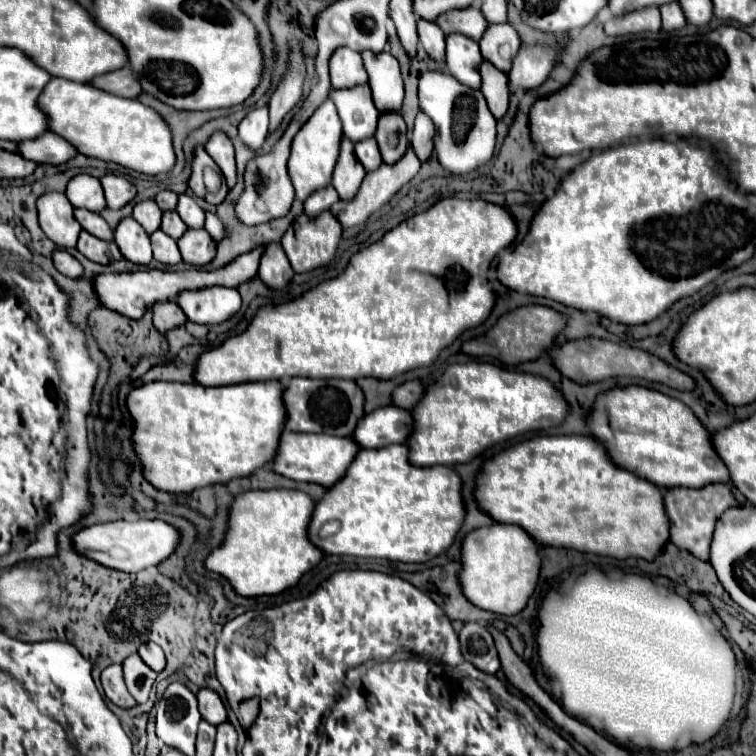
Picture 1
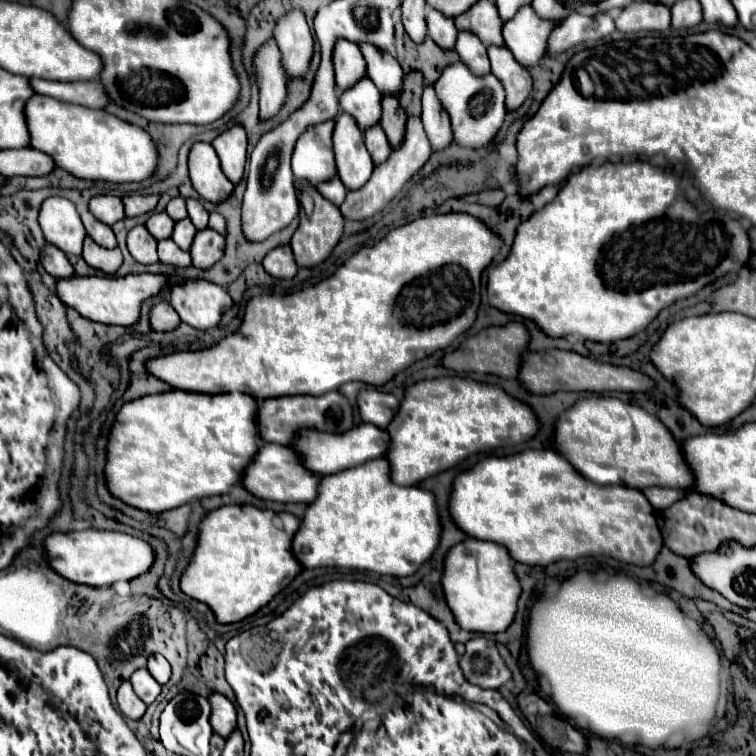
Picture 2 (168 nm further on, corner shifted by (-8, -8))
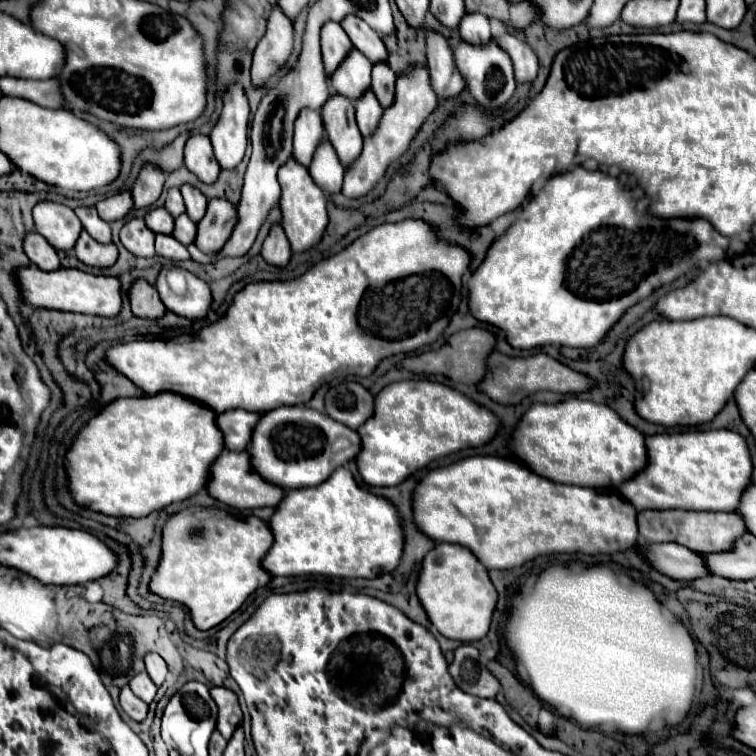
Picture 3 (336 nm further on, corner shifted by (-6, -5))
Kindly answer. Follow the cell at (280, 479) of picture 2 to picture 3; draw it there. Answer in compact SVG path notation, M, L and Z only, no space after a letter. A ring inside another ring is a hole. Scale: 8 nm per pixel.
M225 450L219 460L211 466L211 480L209 480L209 494L227 506L247 510L247 508L259 508L259 506L277 506L285 498L285 490L281 486L275 486L267 480L263 480L251 466L251 456L247 450L243 452L229 452Z

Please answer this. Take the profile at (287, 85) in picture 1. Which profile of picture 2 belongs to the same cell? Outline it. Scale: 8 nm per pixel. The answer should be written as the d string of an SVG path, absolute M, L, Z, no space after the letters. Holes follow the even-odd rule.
M289 11L275 25L275 39L283 53L287 79L297 79L309 69L313 55L313 37L303 11Z

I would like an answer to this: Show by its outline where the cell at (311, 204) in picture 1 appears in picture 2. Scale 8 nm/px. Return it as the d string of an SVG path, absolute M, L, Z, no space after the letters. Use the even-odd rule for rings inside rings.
M337 175L333 179L329 179L329 181L325 181L325 183L319 183L317 191L337 207L343 203L343 199L347 195L347 189L345 189L345 185L341 183L341 179Z

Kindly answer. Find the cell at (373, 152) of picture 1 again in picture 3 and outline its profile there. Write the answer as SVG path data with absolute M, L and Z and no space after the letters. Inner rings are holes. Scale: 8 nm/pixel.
M369 90L367 96L363 96L363 100L357 100L355 108L357 108L357 124L359 124L361 134L365 138L373 136L375 130L377 130L377 126L379 126L381 114L383 114L383 108L375 100L375 94Z

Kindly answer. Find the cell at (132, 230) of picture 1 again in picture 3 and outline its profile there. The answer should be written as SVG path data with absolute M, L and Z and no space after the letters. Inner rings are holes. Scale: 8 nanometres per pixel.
M141 218L125 222L125 226L121 228L121 242L133 256L141 258L155 256L155 232L151 232Z

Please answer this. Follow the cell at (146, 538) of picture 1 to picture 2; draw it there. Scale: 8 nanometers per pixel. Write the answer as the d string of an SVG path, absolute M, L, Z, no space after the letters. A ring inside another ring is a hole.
M69 531L69 533L51 533L43 539L43 549L47 553L49 567L67 581L91 587L107 587L115 581L129 581L153 565L153 549L147 541L131 537L127 533L115 531Z

